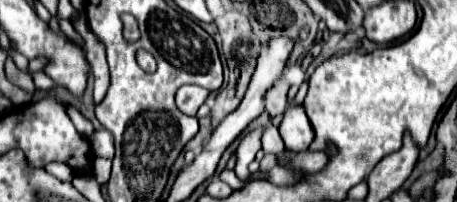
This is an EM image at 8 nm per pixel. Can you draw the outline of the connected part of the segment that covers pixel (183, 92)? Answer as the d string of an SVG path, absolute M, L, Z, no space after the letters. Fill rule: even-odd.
M182 86L176 92L176 106L188 116L196 116L198 108L206 102L208 94L210 92L206 88L200 88L200 86Z

